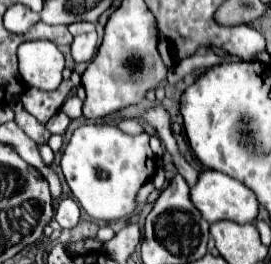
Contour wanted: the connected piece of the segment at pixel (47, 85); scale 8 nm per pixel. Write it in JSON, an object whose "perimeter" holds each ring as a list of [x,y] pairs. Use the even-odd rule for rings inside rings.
{"perimeter":[[[49,40],[23,42],[17,50],[17,56],[21,78],[31,88],[51,92],[61,84],[65,58],[53,42]]]}

